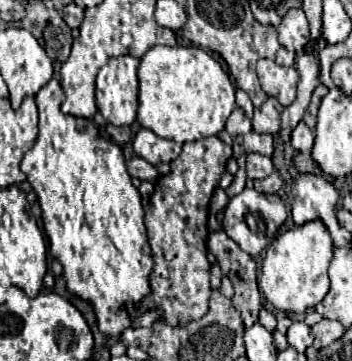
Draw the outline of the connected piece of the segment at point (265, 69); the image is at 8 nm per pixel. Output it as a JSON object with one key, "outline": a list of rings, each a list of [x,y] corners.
{"outline":[[[261,59],[257,63],[257,75],[263,91],[269,97],[275,97],[281,105],[293,103],[299,81],[299,73],[295,67],[283,67],[271,59]]]}

